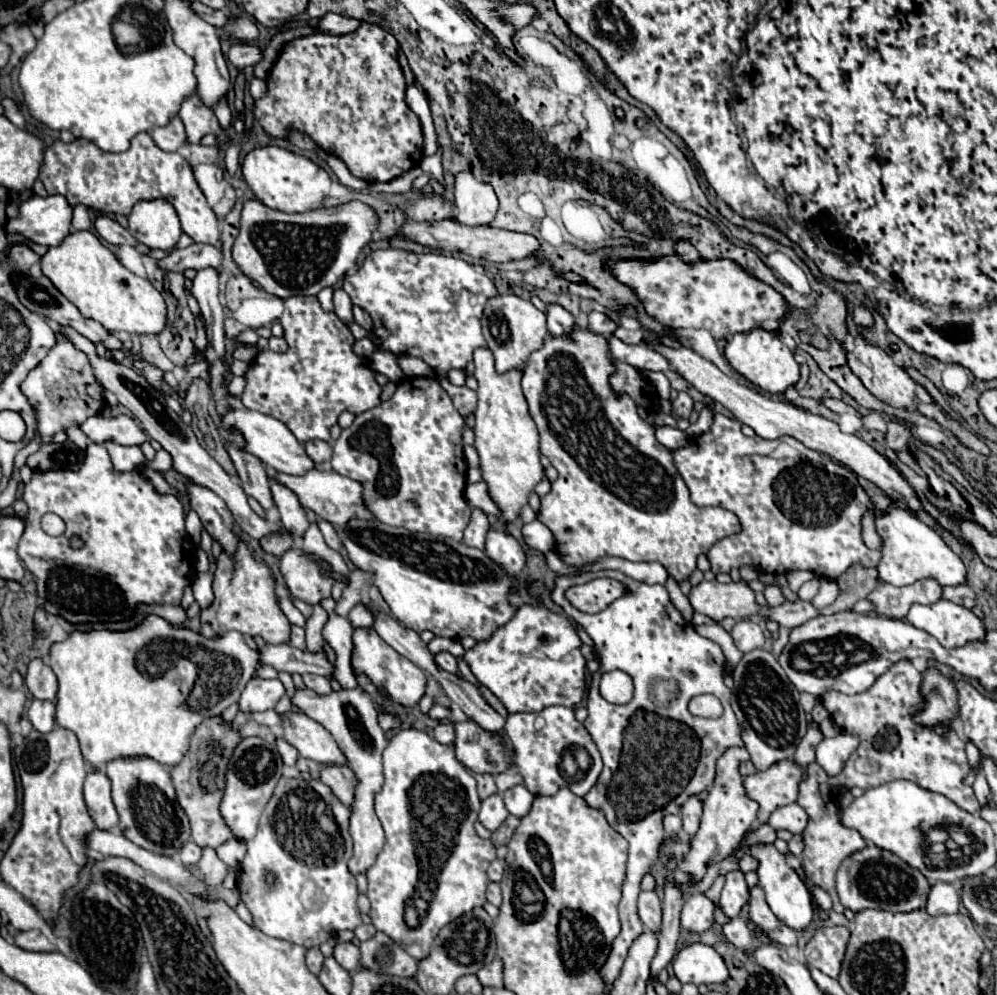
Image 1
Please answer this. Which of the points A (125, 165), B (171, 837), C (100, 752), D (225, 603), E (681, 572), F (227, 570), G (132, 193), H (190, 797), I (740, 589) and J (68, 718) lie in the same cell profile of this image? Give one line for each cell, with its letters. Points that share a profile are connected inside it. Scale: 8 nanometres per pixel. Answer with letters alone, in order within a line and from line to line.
A G
B
C J
D F
E
H
I

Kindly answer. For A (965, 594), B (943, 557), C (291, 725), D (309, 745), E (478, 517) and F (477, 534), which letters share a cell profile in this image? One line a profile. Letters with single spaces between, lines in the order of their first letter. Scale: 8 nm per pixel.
A
B
C D
E F

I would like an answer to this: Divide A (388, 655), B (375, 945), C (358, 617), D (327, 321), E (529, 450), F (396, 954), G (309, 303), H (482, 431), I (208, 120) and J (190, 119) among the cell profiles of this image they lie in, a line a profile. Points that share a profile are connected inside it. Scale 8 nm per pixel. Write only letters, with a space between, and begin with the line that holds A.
A
B F
C
D G
E H
I J

